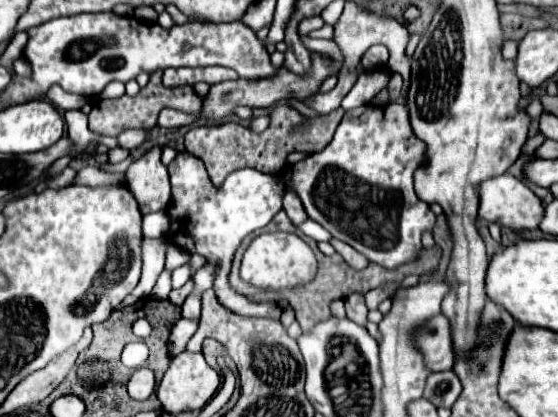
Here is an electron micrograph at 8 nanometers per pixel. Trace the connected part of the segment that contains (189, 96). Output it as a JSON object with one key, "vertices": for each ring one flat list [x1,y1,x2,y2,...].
{"vertices":[[161,70,151,74,151,80,145,88,139,90,137,96,121,96,117,100,99,100,93,110,89,112,89,130,103,136,117,136,123,130,129,128,153,128,157,124,157,116,163,108,177,108,183,112,199,112,201,98,193,92,191,86,179,86,179,88,165,88,161,84]]}

